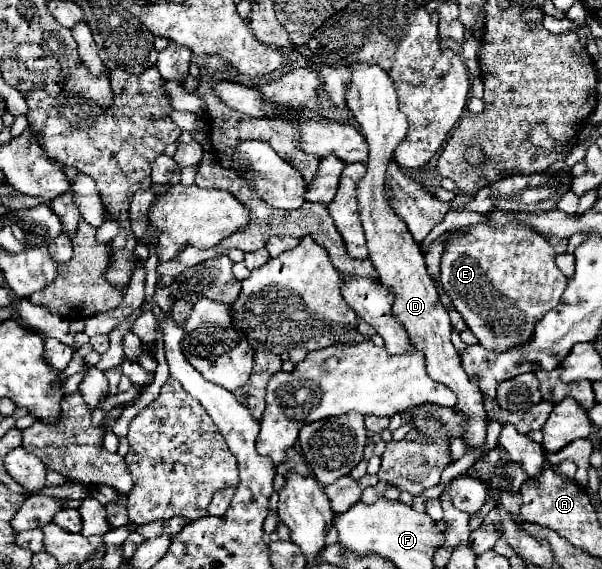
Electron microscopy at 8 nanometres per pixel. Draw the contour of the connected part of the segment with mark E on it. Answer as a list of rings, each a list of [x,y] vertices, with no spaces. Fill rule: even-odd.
[[[476,224],[468,234],[456,234],[446,242],[440,266],[440,282],[444,292],[452,298],[454,308],[462,314],[468,329],[480,340],[480,346],[492,352],[504,352],[514,346],[524,346],[532,338],[534,324],[548,310],[558,306],[568,280],[564,280],[564,274],[556,268],[554,256],[556,252],[548,240],[526,226],[508,224],[502,230],[492,230],[486,224]]]

